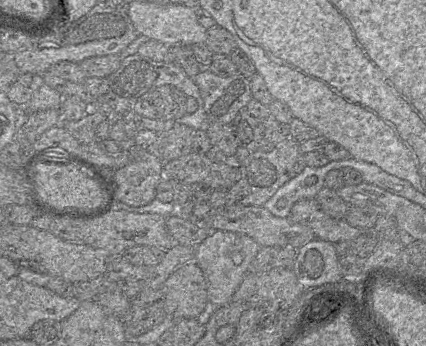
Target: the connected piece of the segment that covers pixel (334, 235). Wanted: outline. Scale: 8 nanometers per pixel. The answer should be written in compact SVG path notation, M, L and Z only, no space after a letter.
M316 198L302 199L296 202L291 208L289 218L296 223L310 227L313 230L316 239L328 241L333 244L340 241L351 241L354 238L360 236L364 232L371 232L371 231L363 231L359 228L352 227L345 221L345 219L334 219L328 216L320 208Z

